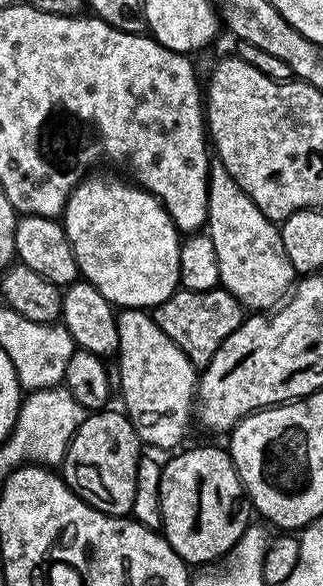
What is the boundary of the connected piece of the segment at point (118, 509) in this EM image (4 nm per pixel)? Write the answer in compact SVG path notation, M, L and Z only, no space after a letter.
M93 410L86 415L67 446L59 472L72 492L95 510L108 516L128 517L135 502L135 474L143 445L124 411L109 411Z

